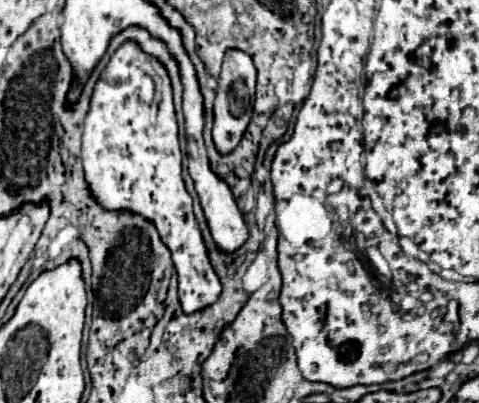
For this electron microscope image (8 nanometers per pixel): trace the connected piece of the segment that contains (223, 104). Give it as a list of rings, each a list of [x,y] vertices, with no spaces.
[[[228,50],[222,64],[222,74],[216,88],[214,102],[214,128],[212,138],[220,154],[230,154],[242,140],[254,108],[254,86],[256,86],[256,68],[252,58],[242,50]]]

